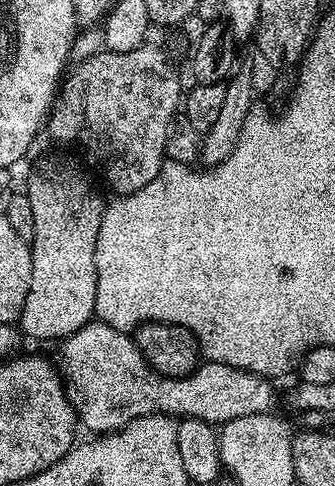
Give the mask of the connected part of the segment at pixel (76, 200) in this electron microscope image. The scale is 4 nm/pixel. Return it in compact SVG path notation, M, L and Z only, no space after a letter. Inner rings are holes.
M59 165L37 166L35 174L33 174L27 181L25 192L30 205L33 207L33 231L35 234L33 235L33 239L29 242L33 271L31 272L31 278L29 279L29 295L25 295L23 309L19 313L17 324L30 340L32 337L35 341L56 341L56 343L59 343L64 339L71 337L78 331L78 329L83 329L86 325L90 325L97 313L95 307L95 300L97 299L97 259L95 258L95 252L97 251L97 231L101 231L101 219L103 218L105 200L103 201L102 195L99 194L81 174L70 173L69 170L62 169Z

